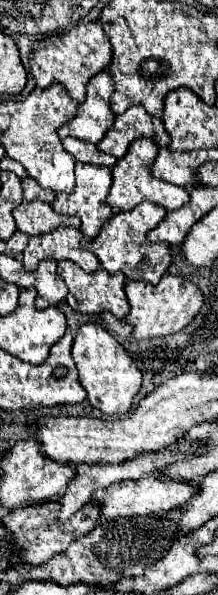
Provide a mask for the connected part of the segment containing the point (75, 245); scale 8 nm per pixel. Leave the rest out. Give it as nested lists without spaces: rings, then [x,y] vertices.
[[[62,226],[50,234],[32,236],[24,254],[22,262],[26,270],[36,270],[42,260],[72,260],[84,272],[96,272],[100,260],[80,246],[82,234],[78,228]]]

